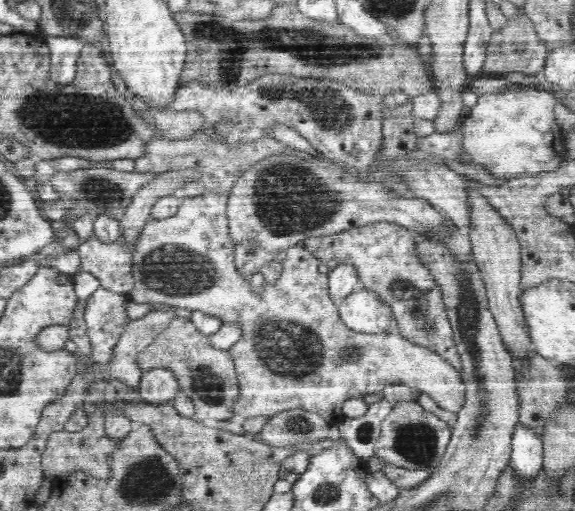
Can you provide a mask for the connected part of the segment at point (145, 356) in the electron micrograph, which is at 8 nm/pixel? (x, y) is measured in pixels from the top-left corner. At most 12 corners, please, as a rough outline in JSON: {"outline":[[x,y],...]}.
{"outline":[[174,317],[138,354],[143,372],[168,367],[193,419],[236,419],[228,351]]}

